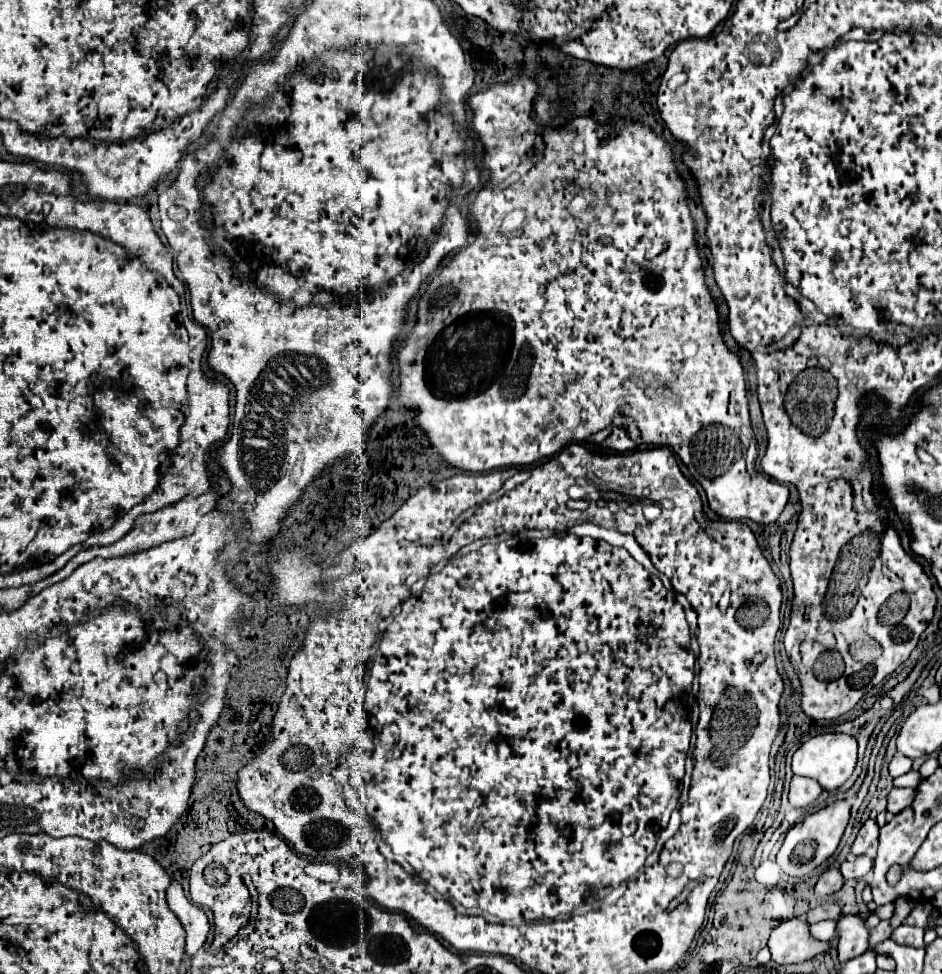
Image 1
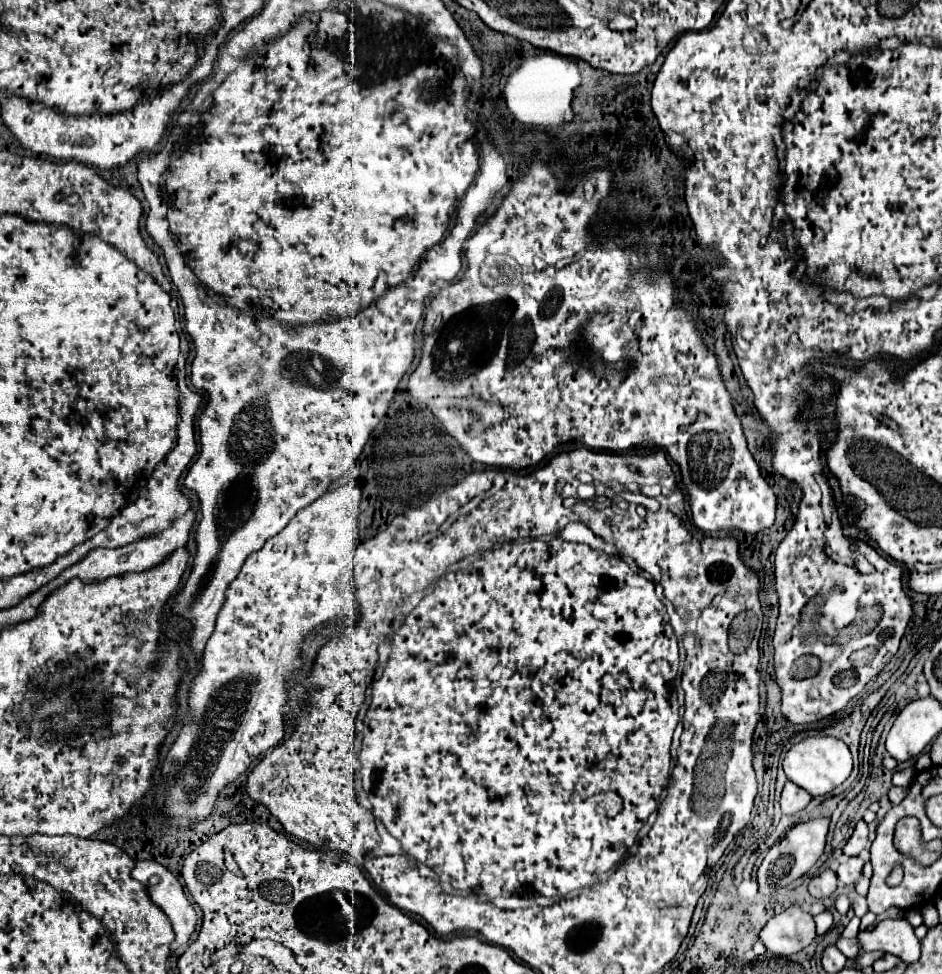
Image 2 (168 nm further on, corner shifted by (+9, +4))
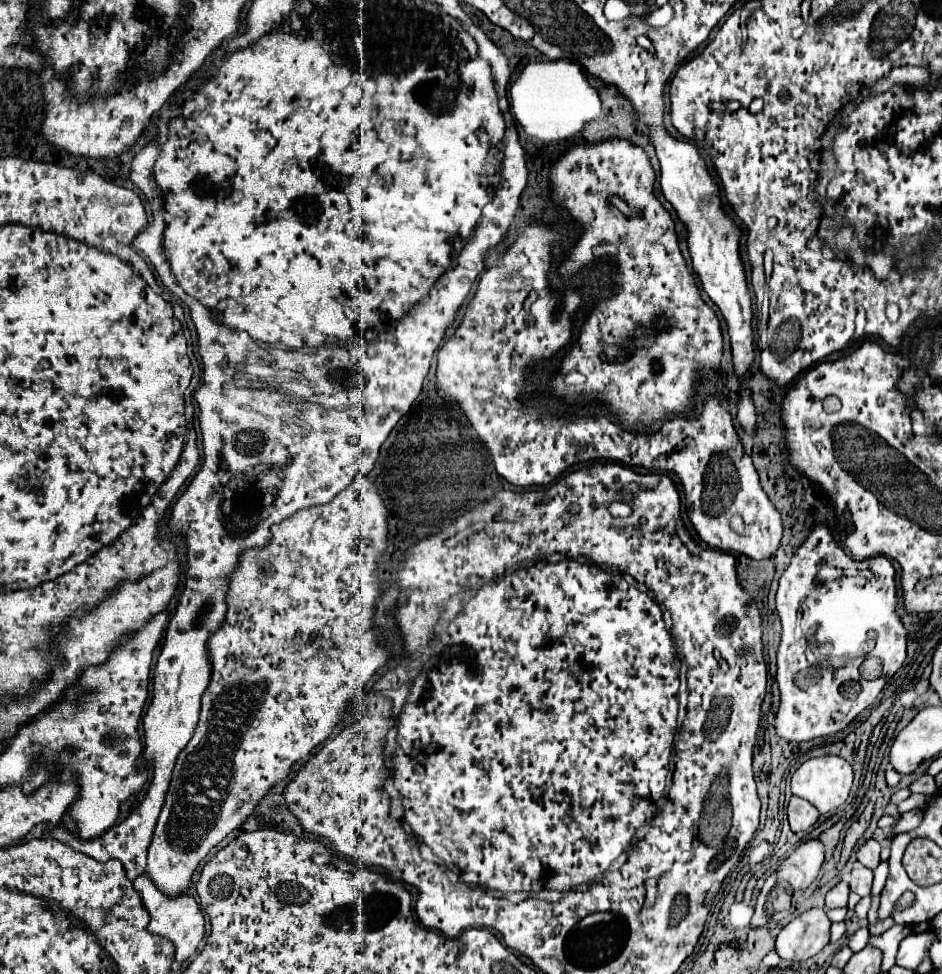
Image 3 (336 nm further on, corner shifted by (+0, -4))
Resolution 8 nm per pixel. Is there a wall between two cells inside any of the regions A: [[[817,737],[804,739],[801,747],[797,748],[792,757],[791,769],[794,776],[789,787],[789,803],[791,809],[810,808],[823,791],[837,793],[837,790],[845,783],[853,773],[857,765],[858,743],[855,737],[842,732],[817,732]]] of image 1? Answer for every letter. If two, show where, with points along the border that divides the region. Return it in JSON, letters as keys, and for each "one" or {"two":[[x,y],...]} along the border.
{"A":{"two":[[794,775],[810,777],[824,790]]}}

